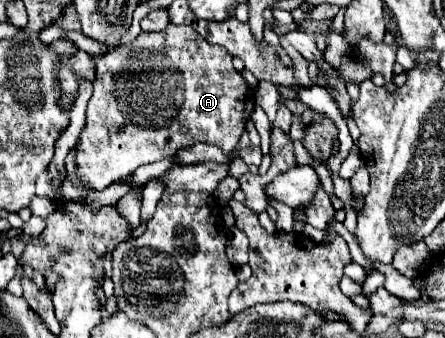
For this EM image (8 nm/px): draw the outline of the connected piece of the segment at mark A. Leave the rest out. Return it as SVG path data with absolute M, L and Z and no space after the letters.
M169 24L163 32L143 32L131 44L99 56L95 66L93 96L87 106L85 128L75 144L75 166L81 186L105 190L115 180L133 174L139 166L173 156L179 148L207 142L231 152L245 132L255 98L243 76L233 68L233 56L207 44L193 28Z

